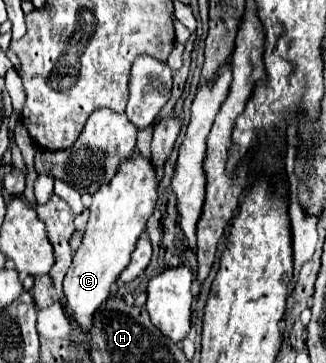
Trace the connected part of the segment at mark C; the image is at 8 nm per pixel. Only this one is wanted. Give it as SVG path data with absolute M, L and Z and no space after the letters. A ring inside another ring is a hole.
M143 155L129 157L123 167L115 173L109 185L99 187L93 195L93 205L89 207L89 223L83 235L81 247L73 255L73 263L63 279L65 309L71 311L67 343L71 347L81 347L83 339L91 331L95 311L109 299L111 285L119 279L123 269L131 259L131 251L139 235L145 231L145 223L151 217L157 201L157 173L151 167L149 159Z

